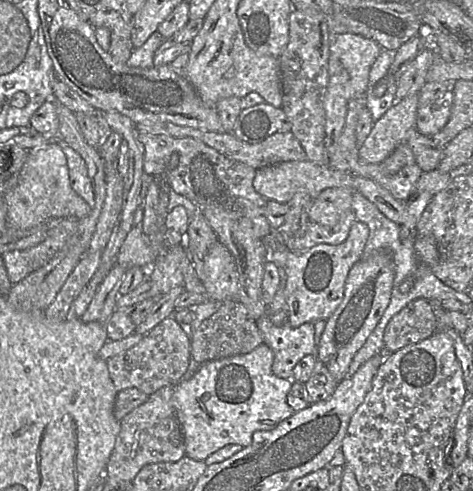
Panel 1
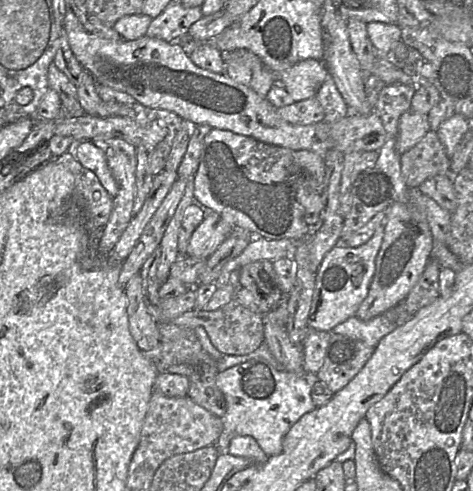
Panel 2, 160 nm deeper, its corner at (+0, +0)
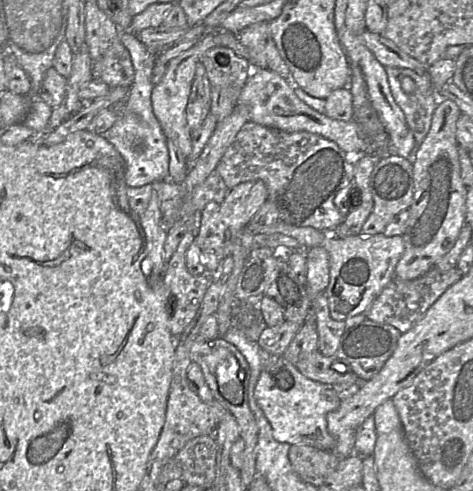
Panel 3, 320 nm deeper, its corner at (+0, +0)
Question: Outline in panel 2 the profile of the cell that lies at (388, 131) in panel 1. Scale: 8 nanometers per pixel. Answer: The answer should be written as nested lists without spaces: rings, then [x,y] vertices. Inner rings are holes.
[[[412,109],[403,113],[399,119],[398,132],[395,136],[395,148],[402,154],[414,147],[431,130],[429,118]]]

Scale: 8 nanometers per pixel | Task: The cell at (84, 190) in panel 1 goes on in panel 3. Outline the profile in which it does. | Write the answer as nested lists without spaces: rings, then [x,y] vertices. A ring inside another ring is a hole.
[[[123,32],[122,42],[131,52],[134,62],[134,80],[124,104],[115,104],[110,107],[119,111],[119,118],[112,128],[101,134],[110,142],[122,156],[125,165],[125,183],[128,187],[142,187],[149,183],[169,177],[169,151],[167,138],[156,118],[151,95],[155,87],[151,80],[151,72],[154,66],[154,57],[149,50],[140,43],[134,32]]]

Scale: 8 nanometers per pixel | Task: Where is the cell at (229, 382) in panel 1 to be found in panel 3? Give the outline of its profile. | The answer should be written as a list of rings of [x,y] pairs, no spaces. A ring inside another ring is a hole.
[[[269,362],[262,369],[253,396],[272,427],[273,437],[281,443],[309,445],[321,450],[332,450],[336,440],[329,432],[327,416],[342,400],[332,385],[325,385],[305,377],[296,366],[287,362]]]

